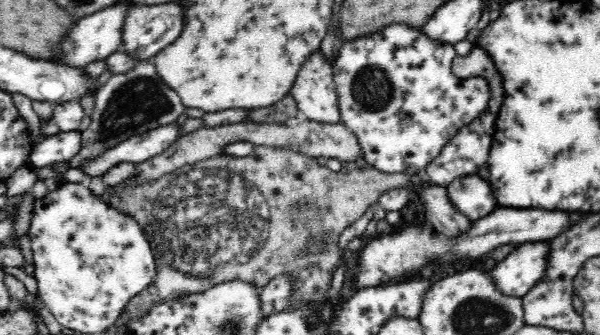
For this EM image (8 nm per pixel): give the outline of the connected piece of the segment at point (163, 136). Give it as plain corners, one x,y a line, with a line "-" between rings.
173,120
167,126
160,126
143,134
133,135
117,146
107,149
97,158
87,161
82,169
89,176
103,176
109,168
121,164
121,162
132,162
134,165
149,160
165,149
169,148
180,136
181,124

